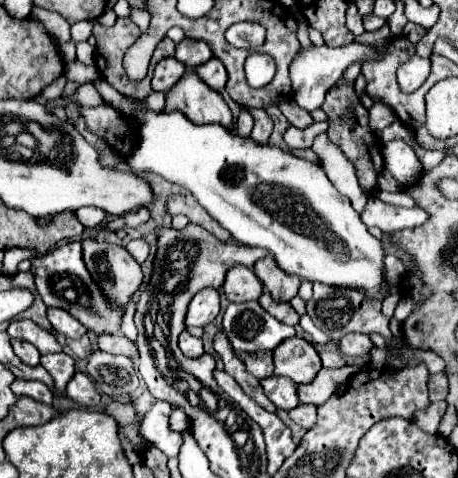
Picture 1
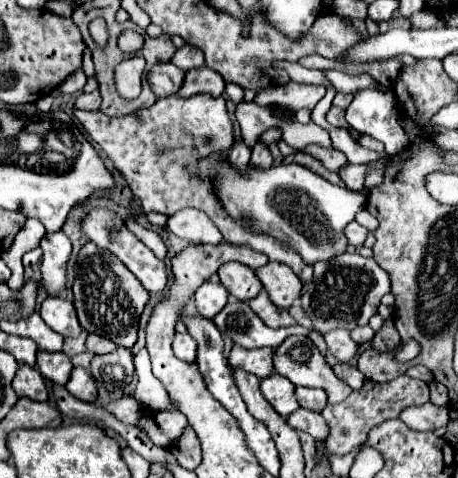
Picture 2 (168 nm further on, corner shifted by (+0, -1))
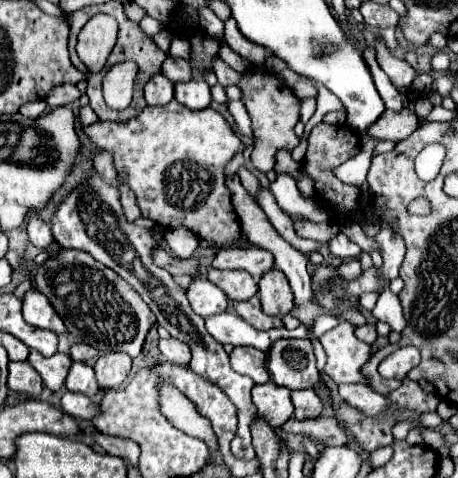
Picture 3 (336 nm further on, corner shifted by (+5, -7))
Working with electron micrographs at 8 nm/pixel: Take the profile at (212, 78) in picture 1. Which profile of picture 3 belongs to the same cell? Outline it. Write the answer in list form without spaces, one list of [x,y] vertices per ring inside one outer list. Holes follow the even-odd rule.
[[[192,79],[186,83],[176,83],[174,97],[188,109],[206,109],[212,101],[210,85],[204,79]]]

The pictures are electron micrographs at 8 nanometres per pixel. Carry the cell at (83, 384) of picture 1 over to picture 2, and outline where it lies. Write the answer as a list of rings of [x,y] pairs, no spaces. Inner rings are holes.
[[[75,367],[73,369],[71,379],[67,381],[65,387],[67,387],[67,391],[71,395],[75,395],[81,401],[95,403],[95,399],[97,399],[97,387],[95,387],[93,375],[87,369],[83,369],[83,367]]]

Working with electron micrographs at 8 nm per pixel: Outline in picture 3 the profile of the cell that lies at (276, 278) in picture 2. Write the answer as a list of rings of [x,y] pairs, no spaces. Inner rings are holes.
[[[272,269],[272,271],[264,273],[258,283],[258,293],[260,293],[260,301],[262,301],[262,311],[268,315],[284,317],[294,307],[292,289],[282,271]]]

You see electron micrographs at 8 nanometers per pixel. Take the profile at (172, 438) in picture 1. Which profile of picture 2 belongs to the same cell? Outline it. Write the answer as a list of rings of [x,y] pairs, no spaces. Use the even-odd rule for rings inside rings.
[[[121,397],[117,401],[109,401],[103,405],[103,409],[113,413],[119,421],[127,425],[135,425],[137,417],[141,417],[141,405],[133,397]]]

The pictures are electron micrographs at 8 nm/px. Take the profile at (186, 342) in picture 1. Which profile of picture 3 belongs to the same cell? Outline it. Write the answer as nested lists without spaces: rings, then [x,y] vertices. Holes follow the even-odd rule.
[[[168,337],[168,339],[160,339],[158,347],[160,347],[164,361],[174,363],[174,365],[188,365],[190,363],[190,349],[186,343],[176,341],[174,337]]]

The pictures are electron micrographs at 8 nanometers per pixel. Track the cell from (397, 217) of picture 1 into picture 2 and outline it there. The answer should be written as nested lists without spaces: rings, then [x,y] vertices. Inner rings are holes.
[[[351,221],[351,223],[345,227],[345,237],[347,237],[347,241],[349,241],[353,247],[359,247],[359,243],[363,243],[365,237],[367,237],[367,229],[363,229],[357,221]]]

